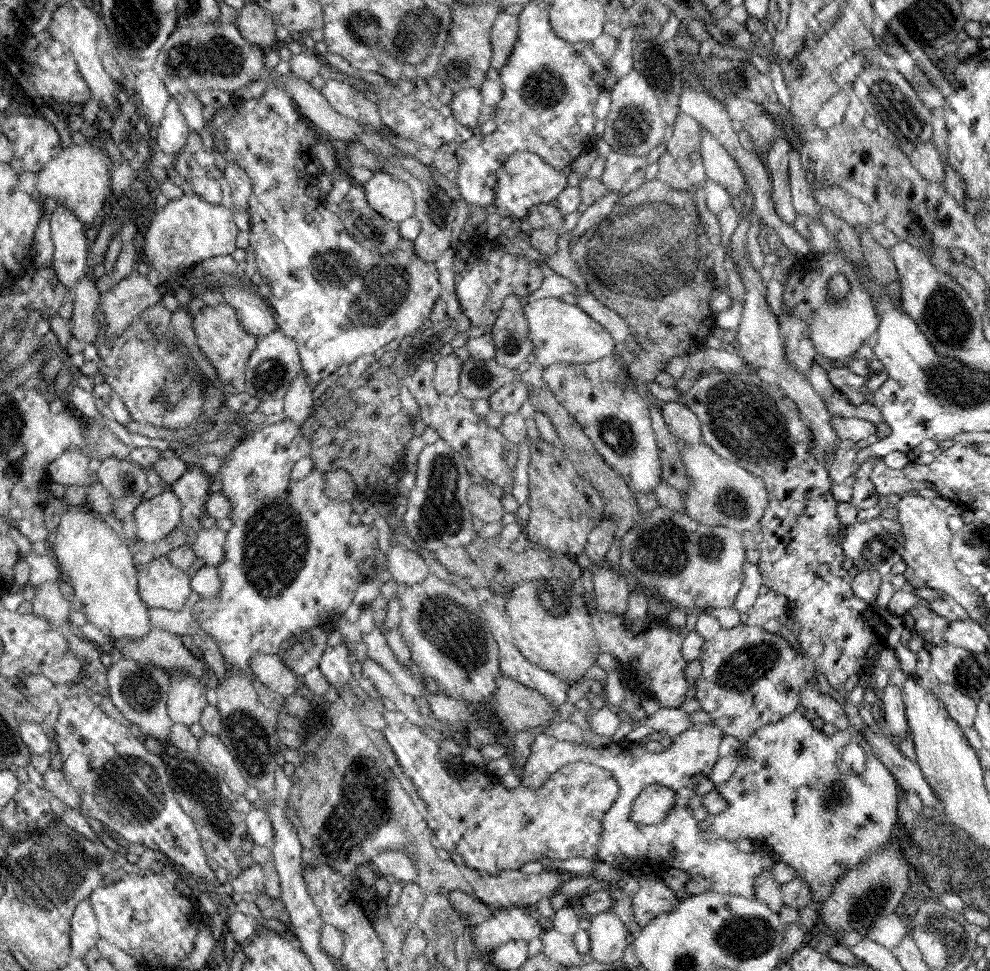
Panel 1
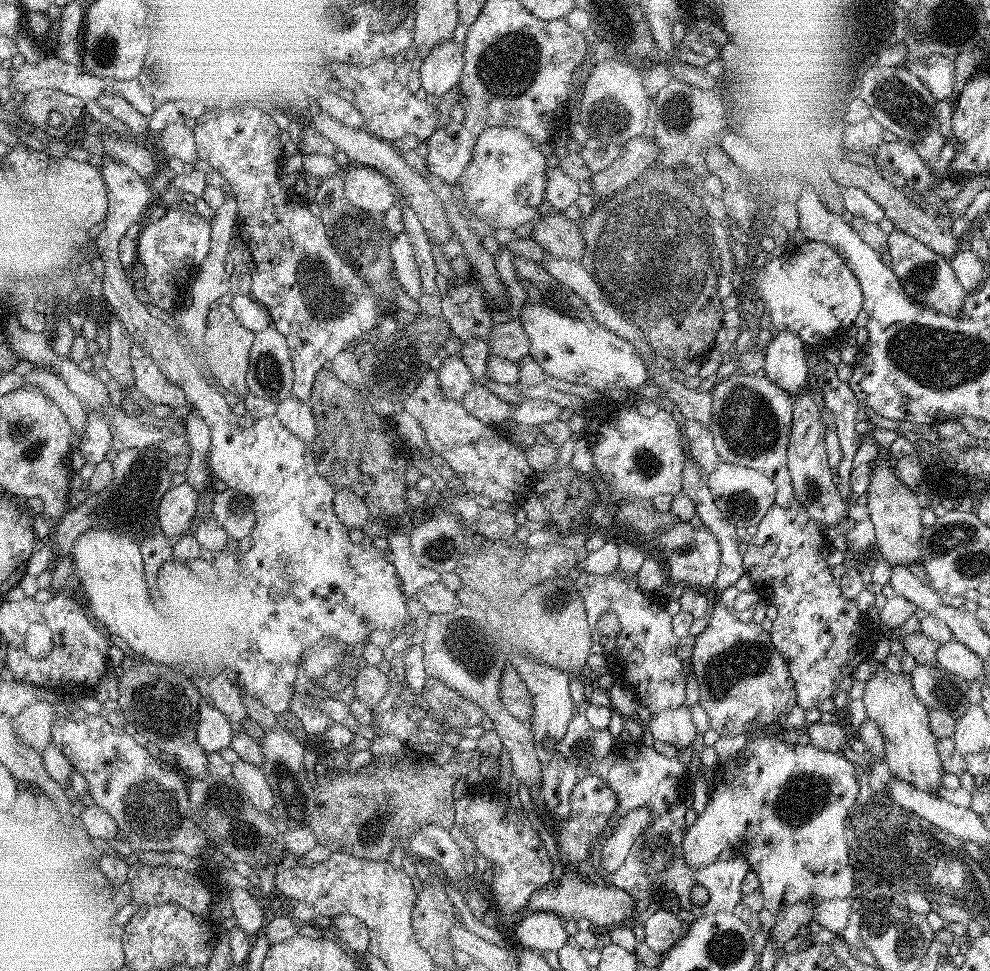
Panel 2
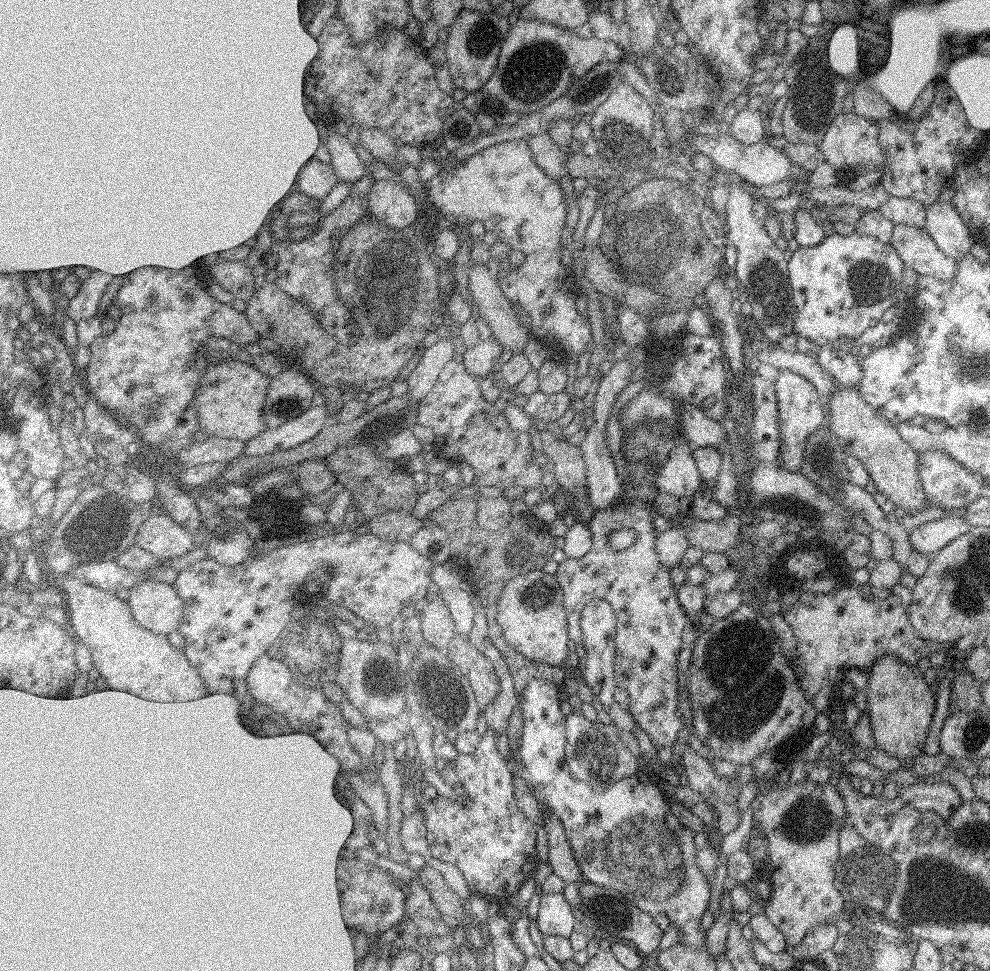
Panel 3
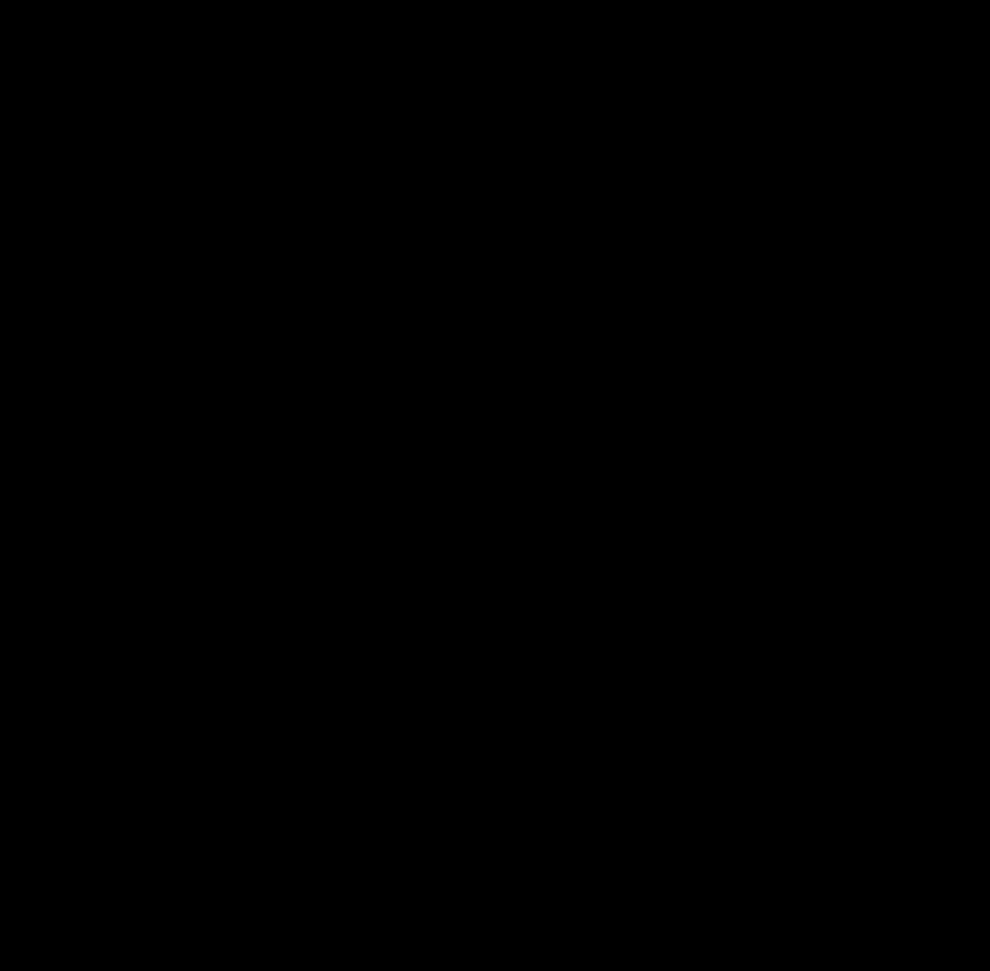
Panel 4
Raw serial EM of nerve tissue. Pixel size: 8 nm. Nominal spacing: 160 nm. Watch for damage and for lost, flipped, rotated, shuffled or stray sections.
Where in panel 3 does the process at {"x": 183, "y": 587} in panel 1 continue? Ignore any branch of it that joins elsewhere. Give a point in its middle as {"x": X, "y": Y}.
{"x": 157, "y": 605}

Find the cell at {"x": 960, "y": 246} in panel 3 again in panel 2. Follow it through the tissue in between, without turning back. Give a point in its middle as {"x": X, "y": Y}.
{"x": 970, "y": 273}

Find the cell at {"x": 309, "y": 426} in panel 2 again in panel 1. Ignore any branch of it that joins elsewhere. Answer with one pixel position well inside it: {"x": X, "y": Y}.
{"x": 300, "y": 401}

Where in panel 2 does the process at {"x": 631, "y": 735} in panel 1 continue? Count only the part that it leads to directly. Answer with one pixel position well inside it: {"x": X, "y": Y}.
{"x": 678, "y": 726}

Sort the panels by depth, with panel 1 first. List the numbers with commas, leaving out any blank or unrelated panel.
1, 2, 3

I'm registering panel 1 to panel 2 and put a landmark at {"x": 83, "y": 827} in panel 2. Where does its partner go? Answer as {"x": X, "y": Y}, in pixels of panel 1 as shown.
{"x": 55, "y": 806}

